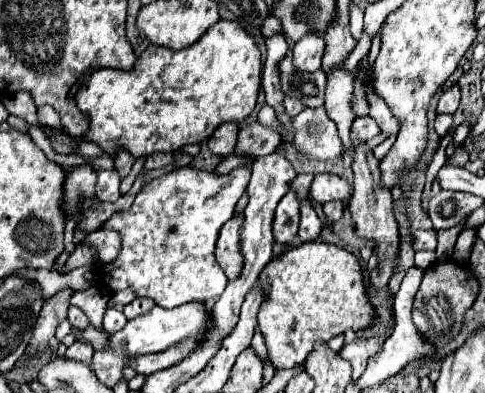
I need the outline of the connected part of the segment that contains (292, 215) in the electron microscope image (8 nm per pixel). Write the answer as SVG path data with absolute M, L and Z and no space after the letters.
M289 191L289 193L279 201L277 213L275 213L275 221L273 221L275 243L279 243L279 245L297 243L299 209L301 209L301 199L297 197L295 191Z

